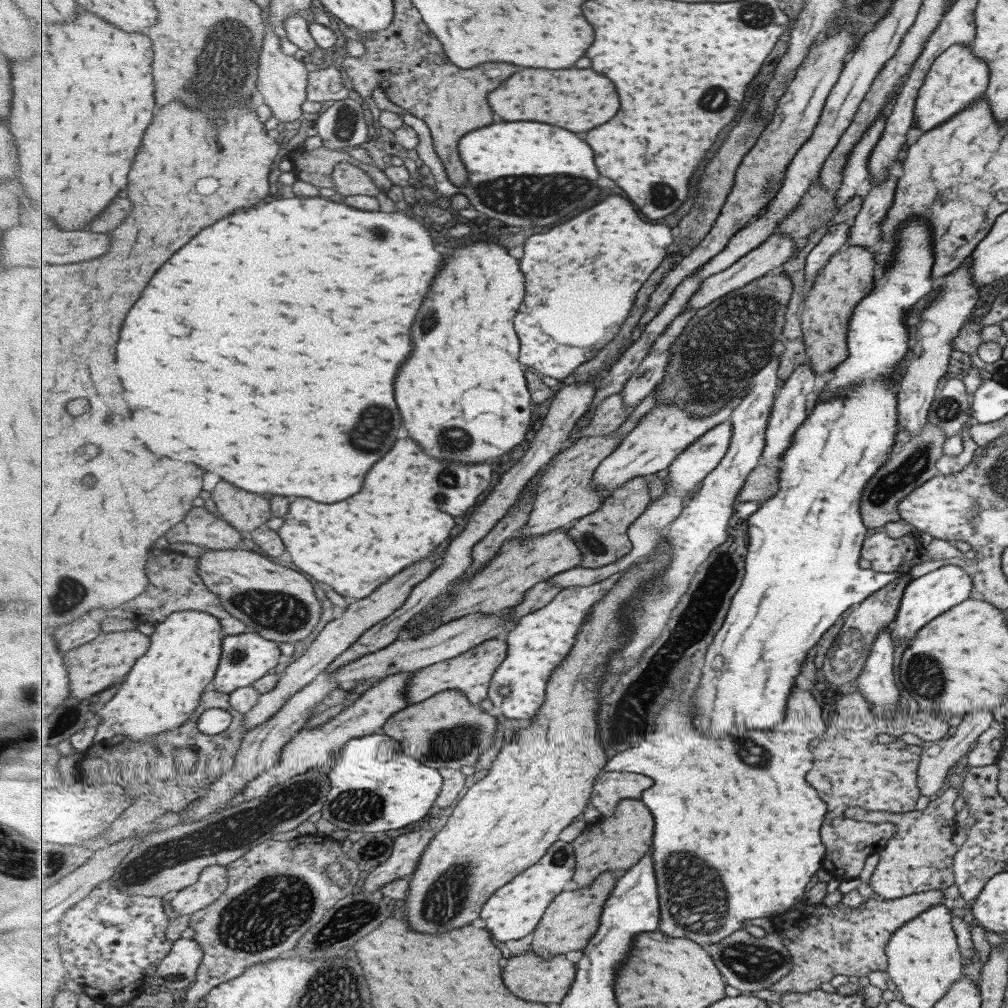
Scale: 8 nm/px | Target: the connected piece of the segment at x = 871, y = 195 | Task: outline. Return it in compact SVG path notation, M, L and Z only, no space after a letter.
M887 174L883 182L871 186L862 199L859 212L854 216L850 228L849 246L867 248L880 239L881 221L893 202L895 183L898 183L898 179Z

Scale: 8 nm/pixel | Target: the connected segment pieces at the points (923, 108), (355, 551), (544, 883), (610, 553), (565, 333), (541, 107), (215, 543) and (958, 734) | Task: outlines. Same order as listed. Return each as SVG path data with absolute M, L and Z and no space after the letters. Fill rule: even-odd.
M953 44L946 48L931 63L923 84L918 88L912 116L912 120L915 120L916 123L916 129L923 133L928 132L934 127L944 124L946 120L955 116L957 112L961 112L963 108L971 106L975 100L983 97L988 78L987 64L981 58L973 56L969 46Z
M399 440L399 442L395 444L395 448L393 448L383 460L379 460L379 464L375 464L371 476L367 478L367 484L363 486L363 492L359 492L359 496L355 496L355 500L345 500L345 502L339 502L339 504L319 504L319 502L313 502L313 500L309 500L309 498L297 498L297 500L291 504L289 514L285 516L285 526L281 528L279 534L281 534L281 538L285 540L285 544L287 544L286 550L291 552L293 562L295 562L295 564L301 564L299 568L301 568L303 572L309 572L309 574L315 576L317 580L321 580L321 582L325 582L325 584L331 584L331 586L333 586L339 594L343 594L343 596L351 596L351 598L361 600L361 598L367 598L371 592L375 592L381 584L385 584L385 582L387 582L389 578L393 578L395 574L399 574L399 572L403 572L405 568L409 568L409 566L413 566L413 564L417 564L417 562L421 562L423 558L431 556L433 550L438 548L442 542L445 542L447 538L449 538L449 534L453 532L453 528L457 528L455 516L441 510L443 504L451 504L451 502L447 502L447 496L463 496L463 498L467 498L467 502L469 502L465 508L475 506L475 504L477 504L477 498L479 498L483 492L487 492L489 486L495 484L497 476L493 470L494 467L495 464L493 463L469 464L469 466L465 466L465 464L459 464L459 462L453 464L453 462L445 462L445 460L435 460L435 458L427 456L427 454L423 452L423 448L421 448L415 440Z
M559 840L538 864L529 868L527 872L519 874L511 884L503 886L499 892L495 892L491 902L487 902L487 908L483 908L483 916L481 916L487 922L487 930L501 942L529 936L542 922L543 915L546 914L547 908L551 906L555 898L573 885L575 872L574 844Z
M638 476L625 483L621 488L611 492L598 511L585 516L573 527L567 529L567 533L575 539L579 549L583 553L581 567L599 568L613 564L632 551L634 544L630 538L630 526L639 519L648 509L651 502L651 489L649 484L654 476Z
M611 196L589 212L545 234L531 236L525 242L525 256L521 260L523 272L527 272L527 300L515 318L515 328L523 340L523 364L559 381L574 374L582 364L594 360L623 331L631 310L638 302L639 291L662 266L667 248L675 238L669 226L645 222L633 202L623 196Z
M525 68L491 92L491 106L507 122L535 120L571 128L573 132L589 132L609 122L621 110L621 98L613 80L595 70L571 68L553 72L545 68Z
M193 508L182 523L165 535L169 542L195 544L208 550L235 550L241 546L243 537L224 518L217 518L207 508Z
M983 709L965 714L961 722L952 729L953 732L951 732L950 736L947 735L935 742L925 742L925 744L922 745L918 769L916 770L916 783L919 789L919 796L931 796L931 794L935 794L942 785L946 784L948 773L955 765L955 762L969 750L969 746L977 740L977 736L989 728L993 721L992 716L991 709Z

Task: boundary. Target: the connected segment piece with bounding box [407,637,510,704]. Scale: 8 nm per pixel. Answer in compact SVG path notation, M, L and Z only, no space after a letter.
M504 637L491 639L483 642L478 647L471 649L455 657L424 667L415 671L415 676L409 680L408 696L409 704L422 703L424 700L430 699L432 696L438 695L439 691L457 689L463 691L471 703L478 704L487 700L490 695L490 686L492 676L498 671L501 663L509 656L510 644Z

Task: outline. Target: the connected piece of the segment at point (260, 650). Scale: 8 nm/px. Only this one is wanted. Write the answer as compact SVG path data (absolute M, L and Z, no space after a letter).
M251 630L240 635L225 635L222 653L222 662L216 672L213 686L215 691L228 695L238 688L257 683L259 679L272 672L275 666L279 666L279 660L283 656L282 648L277 641L269 640Z

